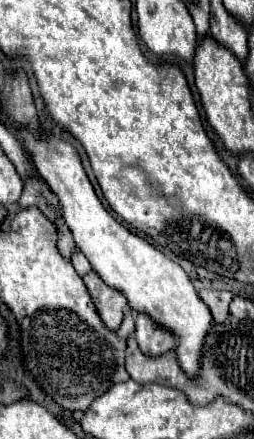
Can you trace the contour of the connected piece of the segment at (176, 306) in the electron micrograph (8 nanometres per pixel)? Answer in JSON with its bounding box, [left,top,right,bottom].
[16,125,214,379]

